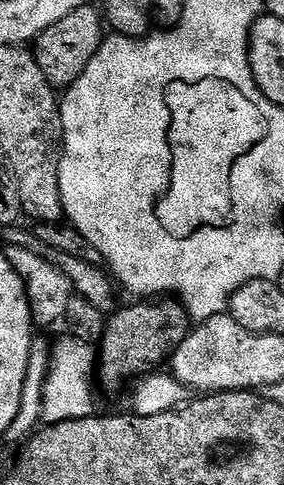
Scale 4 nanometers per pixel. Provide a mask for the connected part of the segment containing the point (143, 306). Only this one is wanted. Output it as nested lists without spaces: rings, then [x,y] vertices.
[[[175,297],[154,301],[135,301],[132,307],[120,306],[107,320],[107,328],[97,351],[97,379],[107,391],[119,391],[127,379],[138,380],[168,362],[193,330],[193,320]]]

